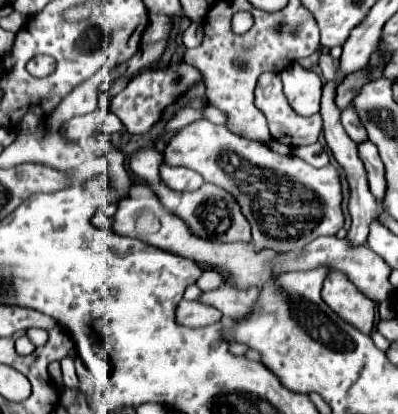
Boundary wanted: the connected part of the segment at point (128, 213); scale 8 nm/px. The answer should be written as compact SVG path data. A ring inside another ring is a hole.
M140 181L132 185L128 197L124 197L124 199L118 201L118 211L114 215L112 231L118 233L118 235L140 239L140 241L144 241L148 245L160 247L160 249L164 249L168 253L176 253L176 255L192 259L192 261L210 263L210 265L214 265L220 271L228 271L232 275L228 281L232 285L238 285L238 287L250 287L250 285L252 287L260 287L262 279L276 277L272 273L272 269L270 269L270 257L272 257L270 251L256 253L252 243L246 243L246 245L242 245L242 243L218 245L218 243L194 237L186 229L186 225L182 225L182 221L178 221L178 217L174 217L172 213L166 213L162 209L158 197L154 197L154 193L150 191L150 187L144 185L144 183L140 183Z

